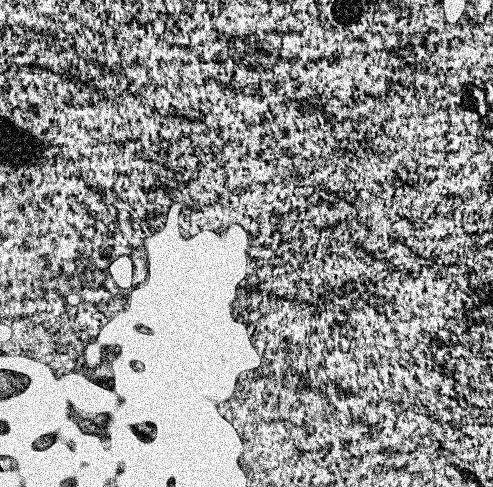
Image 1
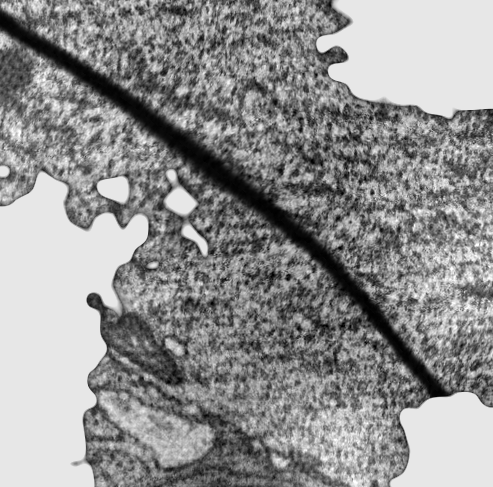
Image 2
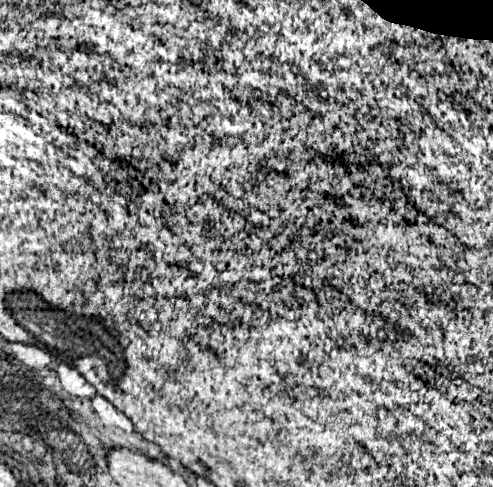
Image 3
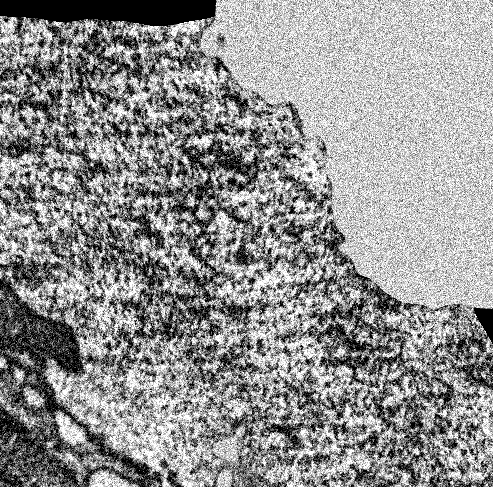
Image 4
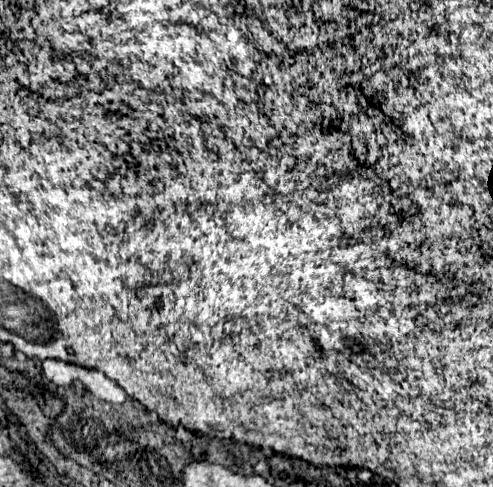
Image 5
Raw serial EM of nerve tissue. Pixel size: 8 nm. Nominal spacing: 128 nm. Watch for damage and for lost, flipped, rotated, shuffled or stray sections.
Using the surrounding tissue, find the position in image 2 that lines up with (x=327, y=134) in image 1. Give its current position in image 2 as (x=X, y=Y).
(x=348, y=127)

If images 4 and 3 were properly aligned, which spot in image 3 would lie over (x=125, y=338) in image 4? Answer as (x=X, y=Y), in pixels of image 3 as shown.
(x=160, y=316)

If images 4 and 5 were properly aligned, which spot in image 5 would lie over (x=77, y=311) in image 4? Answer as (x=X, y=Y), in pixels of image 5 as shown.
(x=111, y=308)

